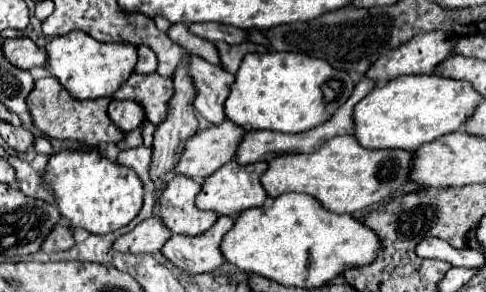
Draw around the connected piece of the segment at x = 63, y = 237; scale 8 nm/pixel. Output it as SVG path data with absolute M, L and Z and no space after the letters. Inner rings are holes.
M56 226L48 240L44 240L42 244L42 250L52 254L52 252L64 252L64 250L70 250L74 246L74 236L72 236L72 228L70 226Z

